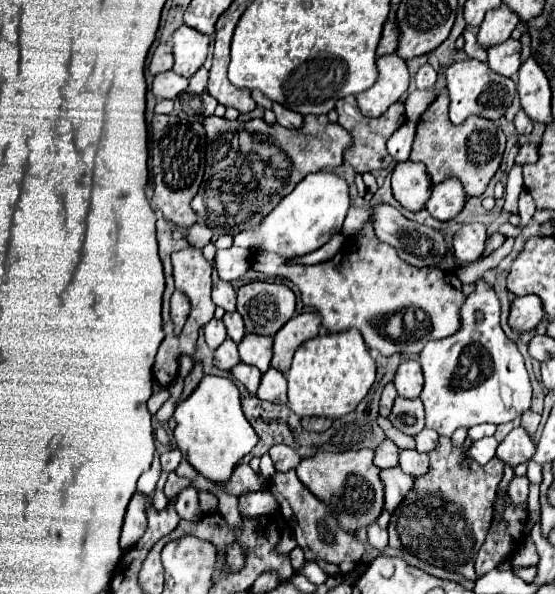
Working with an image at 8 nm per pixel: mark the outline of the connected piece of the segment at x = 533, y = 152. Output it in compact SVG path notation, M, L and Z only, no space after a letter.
M523 143L515 161L517 161L517 163L531 163L531 161L537 161L537 145L535 145L535 143Z

